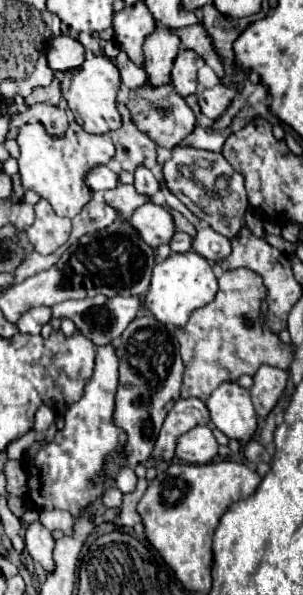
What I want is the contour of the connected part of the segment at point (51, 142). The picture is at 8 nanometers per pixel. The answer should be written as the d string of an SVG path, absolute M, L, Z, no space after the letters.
M72 121L68 131L60 137L48 135L42 123L26 123L18 129L16 141L20 145L18 165L24 189L36 191L52 205L56 215L70 219L90 201L90 189L84 183L84 175L98 165L106 165L114 157L114 147L108 135L90 135L76 121Z

